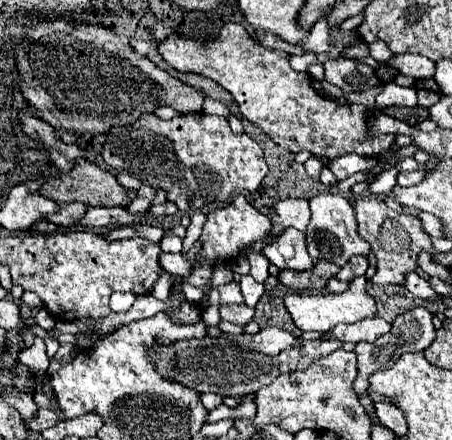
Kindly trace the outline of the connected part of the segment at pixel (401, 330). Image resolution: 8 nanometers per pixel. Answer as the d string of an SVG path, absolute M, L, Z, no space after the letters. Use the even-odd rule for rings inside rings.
M419 306L419 308L413 308L413 310L397 316L397 318L393 320L393 324L391 324L391 330L389 330L385 336L377 338L375 342L359 342L359 344L357 344L355 352L357 352L357 370L359 370L359 376L357 376L357 380L353 382L357 394L367 390L367 386L369 386L369 376L371 376L373 372L391 368L391 366L399 360L401 354L405 354L405 352L421 352L421 350L425 350L425 348L435 340L435 328L433 328L433 324L431 324L431 316L433 316L433 314L431 314L429 310L425 310L425 308L421 308L421 306Z

